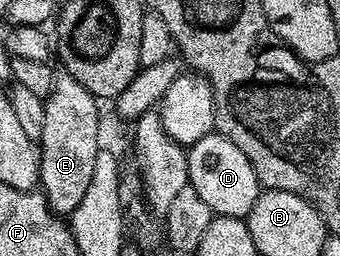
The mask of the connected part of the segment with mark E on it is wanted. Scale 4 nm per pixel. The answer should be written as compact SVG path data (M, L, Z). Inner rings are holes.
M64 70L54 75L51 94L44 97L43 134L39 141L39 188L45 193L45 200L51 206L51 210L62 218L68 217L79 206L95 171L98 152L98 101L98 97L91 95L87 90L87 86L75 82L75 78L71 78L71 74Z

